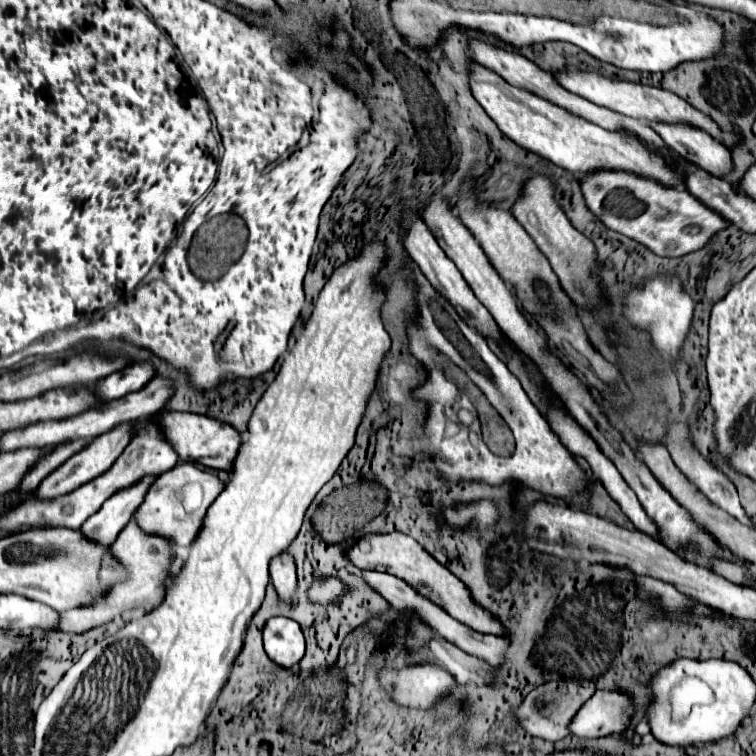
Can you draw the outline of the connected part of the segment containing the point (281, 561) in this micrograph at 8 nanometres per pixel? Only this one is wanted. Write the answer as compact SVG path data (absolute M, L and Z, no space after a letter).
M288 552L278 554L270 562L270 578L282 600L290 600L296 590L296 564Z

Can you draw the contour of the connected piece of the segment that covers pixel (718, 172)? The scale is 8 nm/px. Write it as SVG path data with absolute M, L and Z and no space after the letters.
M648 122L668 144L672 152L690 160L704 172L724 178L728 172L734 170L732 154L720 142L716 142L706 132L686 126L686 124L662 124L662 122Z

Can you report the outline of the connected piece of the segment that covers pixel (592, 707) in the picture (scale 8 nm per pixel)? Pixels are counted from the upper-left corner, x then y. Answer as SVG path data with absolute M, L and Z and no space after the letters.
M596 690L594 696L580 708L576 720L572 720L570 732L580 738L600 738L610 734L622 734L630 728L634 716L632 700L620 690Z

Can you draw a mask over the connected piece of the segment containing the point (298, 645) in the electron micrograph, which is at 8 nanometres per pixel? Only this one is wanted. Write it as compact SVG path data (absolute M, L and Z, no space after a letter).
M270 618L262 630L264 650L276 664L292 668L304 656L304 636L300 626L290 618Z

